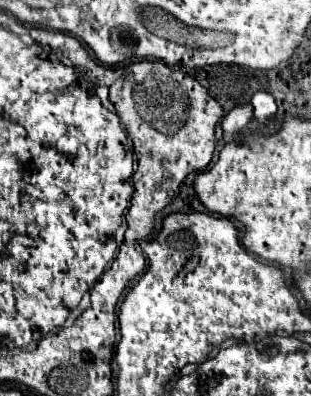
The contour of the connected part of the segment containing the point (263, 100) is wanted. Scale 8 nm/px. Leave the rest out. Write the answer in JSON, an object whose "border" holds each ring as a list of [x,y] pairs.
{"border":[[[258,91],[252,95],[252,107],[254,107],[254,117],[264,123],[264,125],[270,125],[272,119],[274,119],[274,113],[276,113],[276,103],[274,103],[274,97],[266,91]]]}

